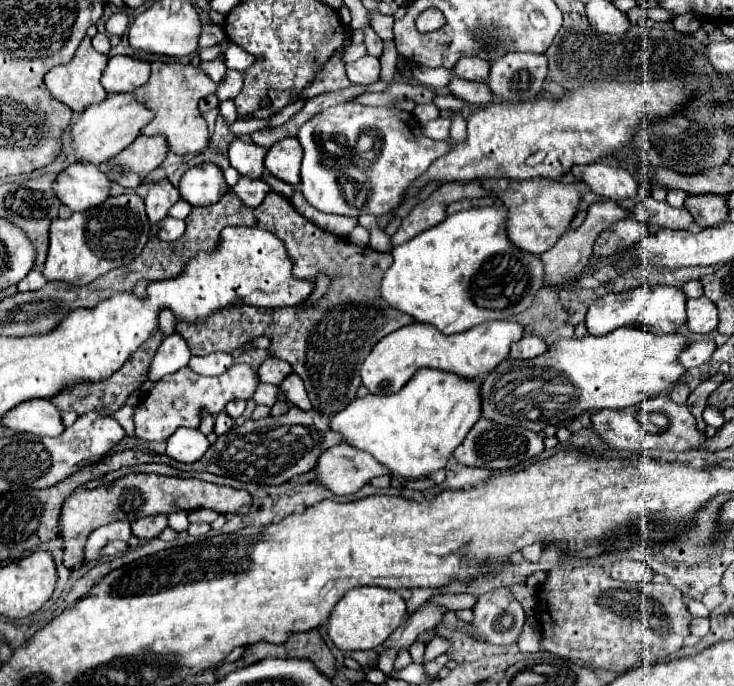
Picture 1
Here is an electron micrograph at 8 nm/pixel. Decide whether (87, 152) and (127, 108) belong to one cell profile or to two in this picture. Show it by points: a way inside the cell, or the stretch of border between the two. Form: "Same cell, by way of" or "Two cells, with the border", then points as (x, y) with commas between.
Same cell, by way of (121, 113)

